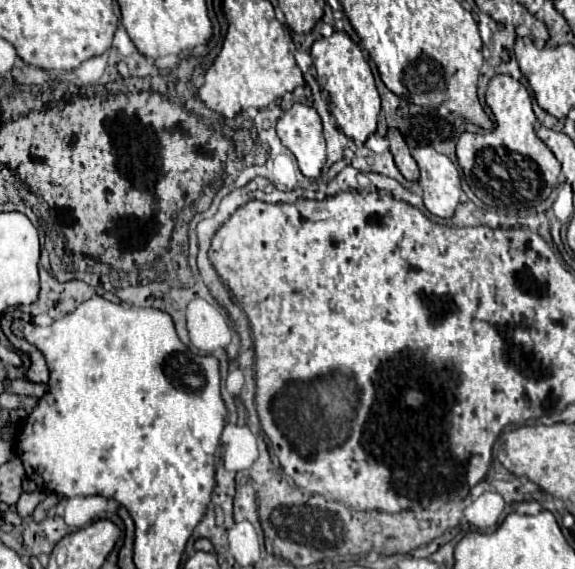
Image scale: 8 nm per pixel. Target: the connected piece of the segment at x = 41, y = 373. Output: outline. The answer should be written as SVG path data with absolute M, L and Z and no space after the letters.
M31 346L29 352L27 352L27 356L29 356L31 364L29 364L29 370L27 370L25 378L31 380L31 382L47 382L47 374L49 374L49 370L47 370L47 366L45 366L45 358L43 358L43 354L41 354L37 348Z

